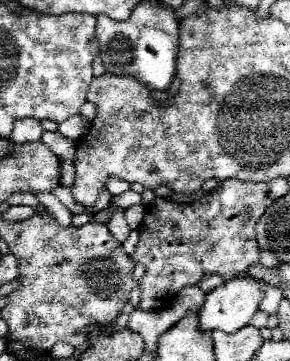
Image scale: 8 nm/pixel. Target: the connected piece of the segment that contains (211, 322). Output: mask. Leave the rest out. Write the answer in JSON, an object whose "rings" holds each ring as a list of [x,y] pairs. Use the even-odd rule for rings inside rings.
{"rings":[[[240,275],[234,277],[226,283],[222,283],[220,287],[216,287],[214,291],[206,293],[206,301],[200,309],[200,329],[202,331],[212,331],[212,329],[220,329],[226,333],[234,333],[240,327],[248,325],[252,315],[256,313],[260,301],[264,297],[264,283],[256,277],[250,275]]]}

